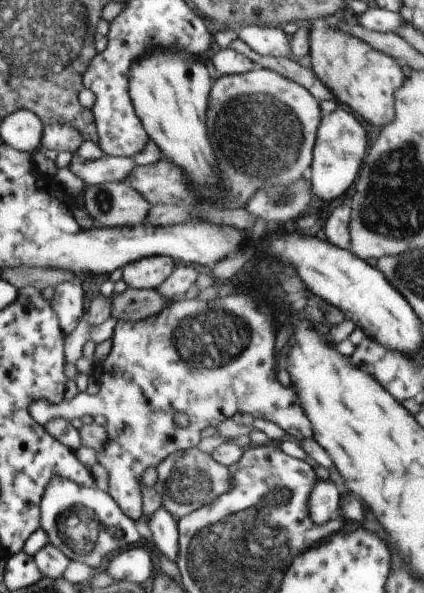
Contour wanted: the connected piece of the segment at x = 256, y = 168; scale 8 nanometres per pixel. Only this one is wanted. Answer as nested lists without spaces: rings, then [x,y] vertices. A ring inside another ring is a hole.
[[[255,67],[253,70],[247,71],[243,74],[225,75],[217,77],[214,82],[214,86],[211,89],[211,94],[209,96],[209,111],[206,113],[206,129],[209,135],[210,147],[213,150],[214,157],[216,160],[216,168],[220,171],[220,182],[222,186],[229,187],[229,197],[227,197],[227,203],[221,201],[219,204],[203,204],[211,205],[211,207],[227,207],[227,209],[237,209],[244,208],[244,206],[249,203],[250,197],[253,196],[263,185],[266,184],[293,184],[298,180],[301,171],[309,165],[311,161],[311,147],[313,146],[313,139],[315,138],[315,129],[319,124],[319,107],[315,97],[311,95],[310,91],[305,87],[298,85],[297,82],[290,81],[289,78],[282,77],[281,74],[274,73],[273,70],[267,70],[262,67]]]

